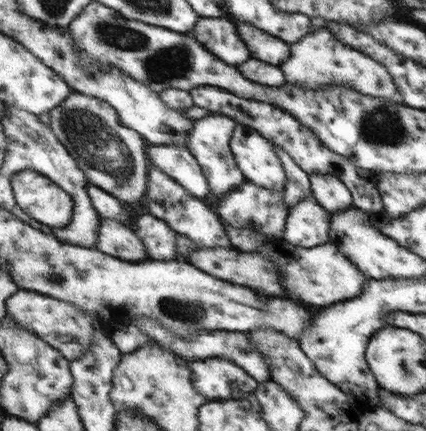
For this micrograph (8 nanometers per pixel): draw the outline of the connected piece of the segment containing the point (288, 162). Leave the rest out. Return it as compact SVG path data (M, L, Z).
M276 146L276 152L282 159L284 168L287 170L288 182L283 190L285 202L287 205L294 207L302 198L306 198L311 190L311 178L309 174L279 146Z

